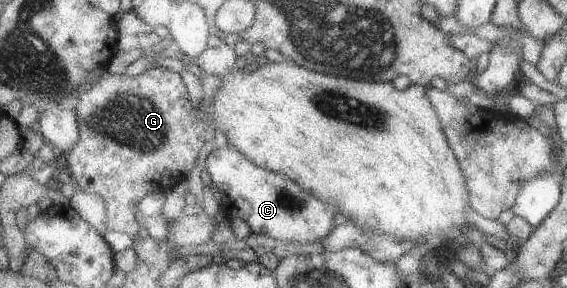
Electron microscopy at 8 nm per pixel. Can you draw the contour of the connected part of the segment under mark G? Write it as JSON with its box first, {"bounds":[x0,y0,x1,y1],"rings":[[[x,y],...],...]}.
{"bounds":[67,67,220,240],"rings":[[[162,67],[150,68],[137,76],[104,71],[72,104],[79,119],[80,140],[74,149],[67,153],[67,176],[76,183],[78,190],[104,198],[108,208],[106,222],[110,231],[126,234],[135,240],[142,223],[134,217],[134,206],[138,206],[138,202],[150,192],[162,188],[167,193],[184,182],[194,170],[204,144],[214,138],[215,132],[208,124],[206,116],[212,104],[212,96],[220,84],[220,77],[214,74],[208,78],[205,103],[194,108],[182,82],[184,76]]]}

